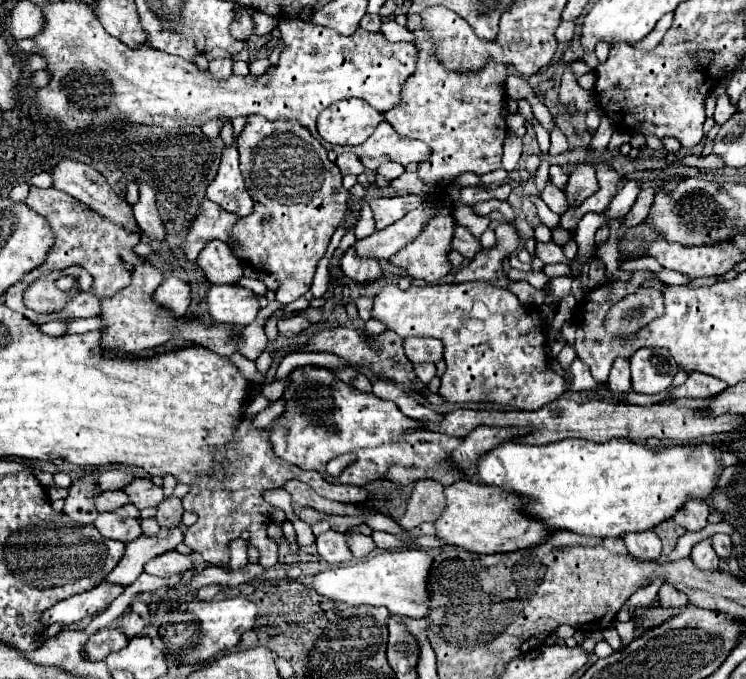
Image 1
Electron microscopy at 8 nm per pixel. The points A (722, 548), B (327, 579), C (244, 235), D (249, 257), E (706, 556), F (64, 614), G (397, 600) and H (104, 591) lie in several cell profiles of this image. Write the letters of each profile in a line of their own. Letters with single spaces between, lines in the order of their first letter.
A
B G
C D
E
F H

